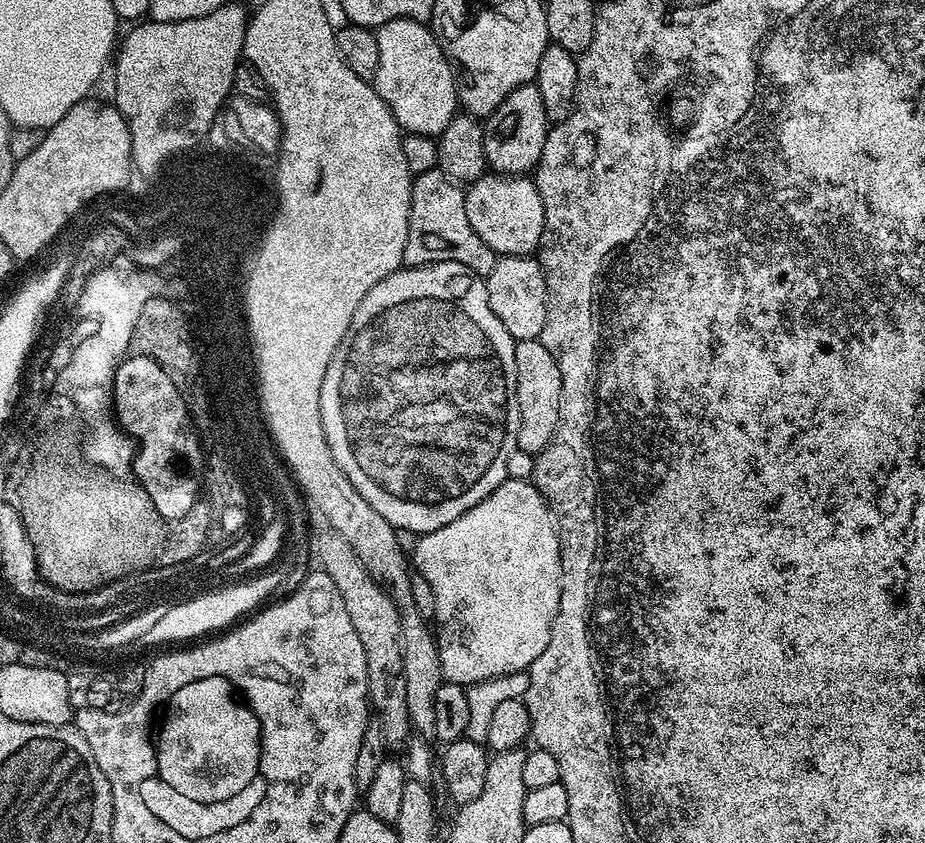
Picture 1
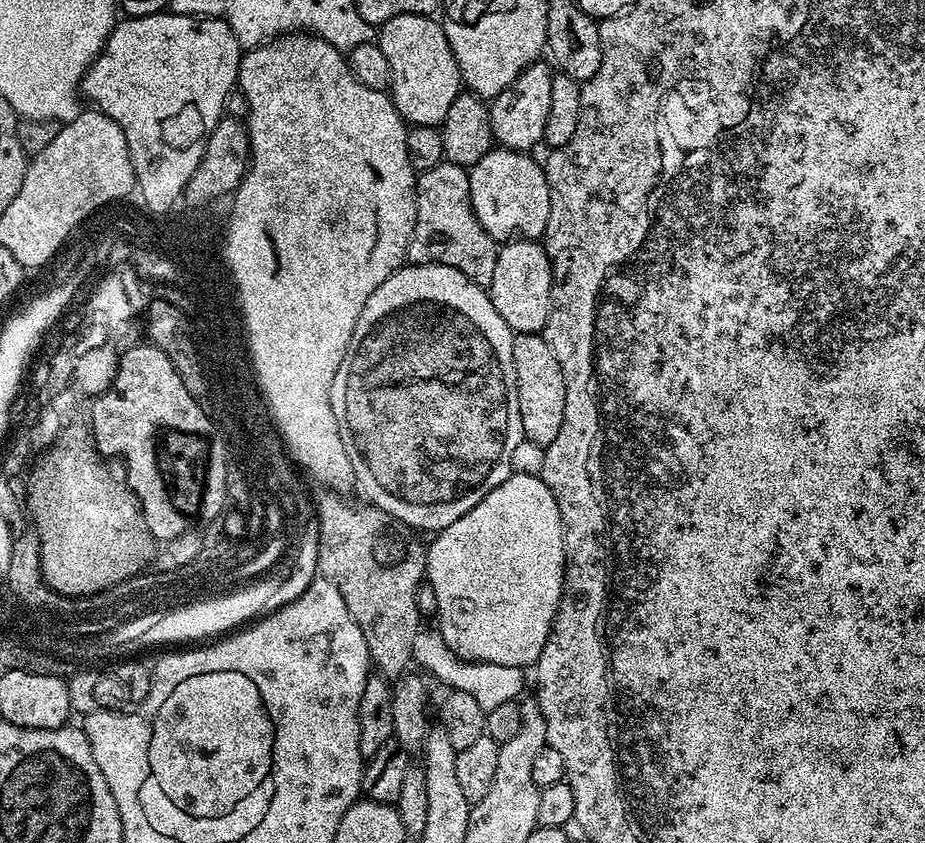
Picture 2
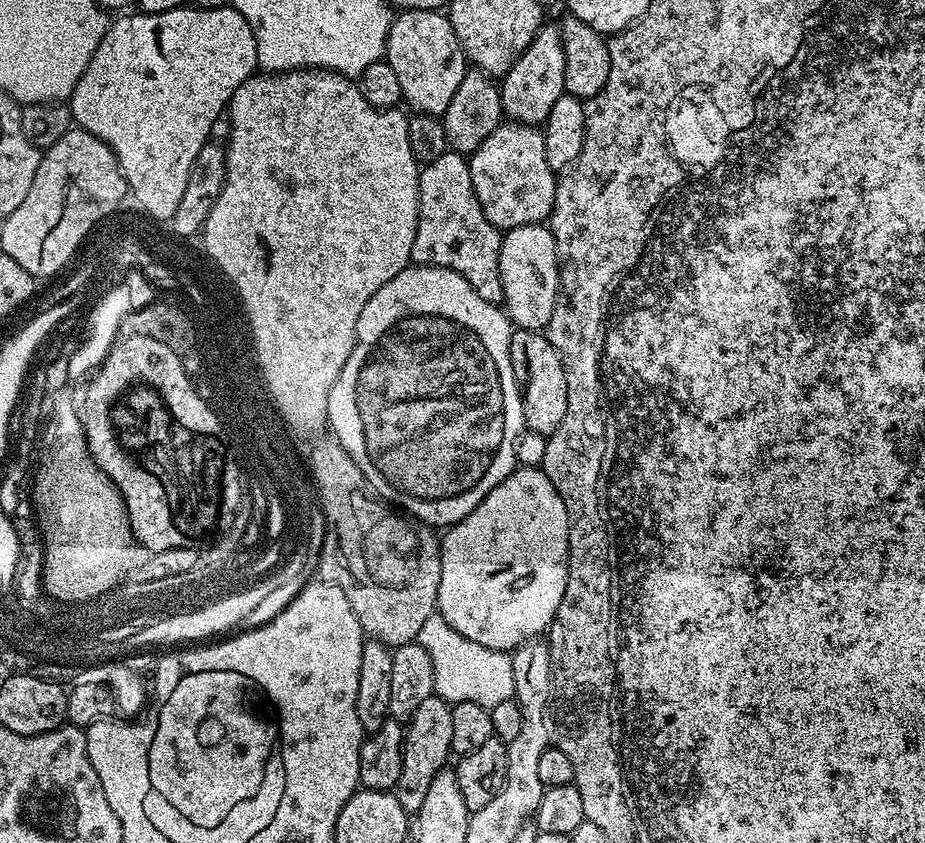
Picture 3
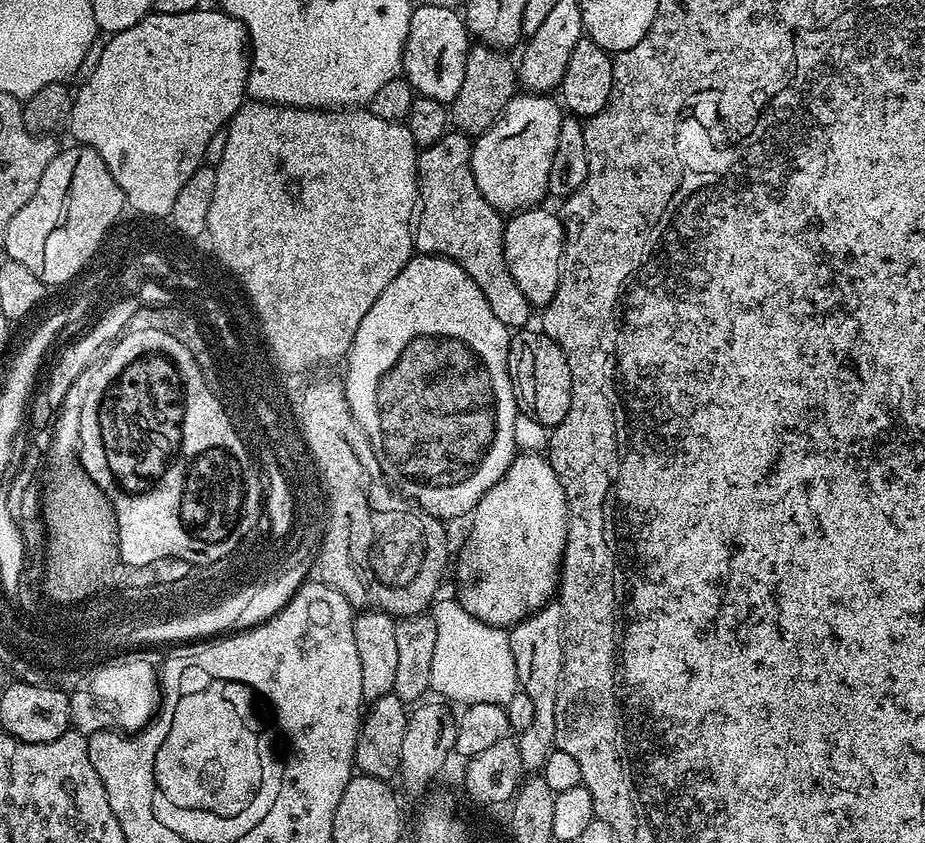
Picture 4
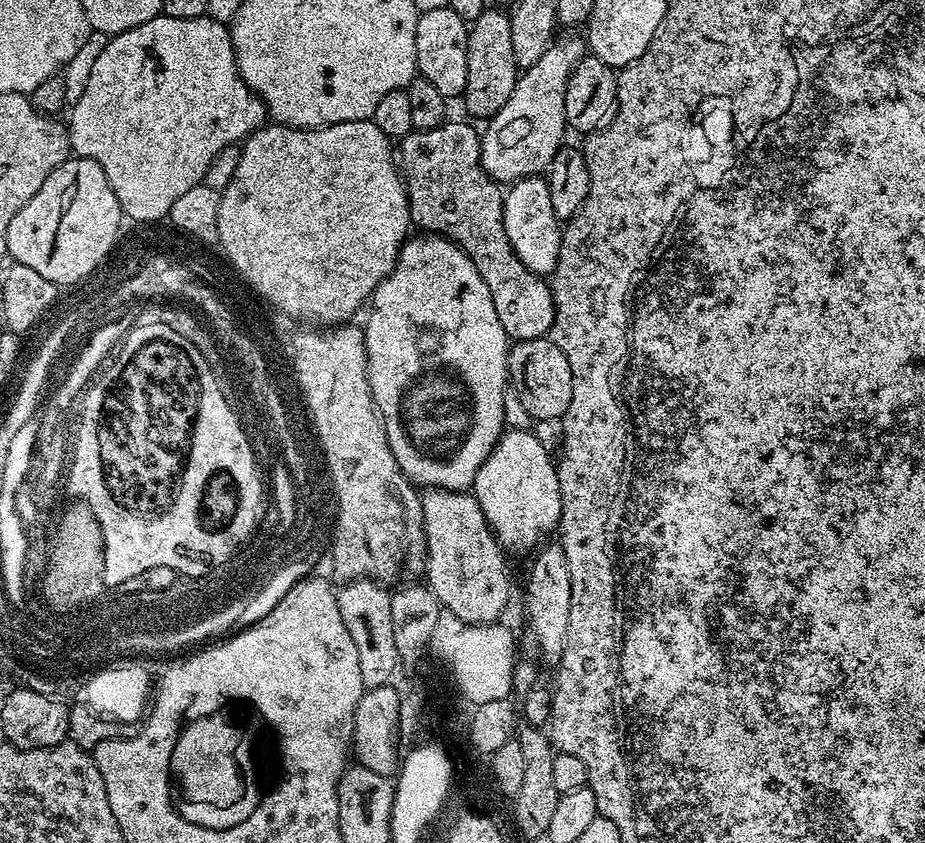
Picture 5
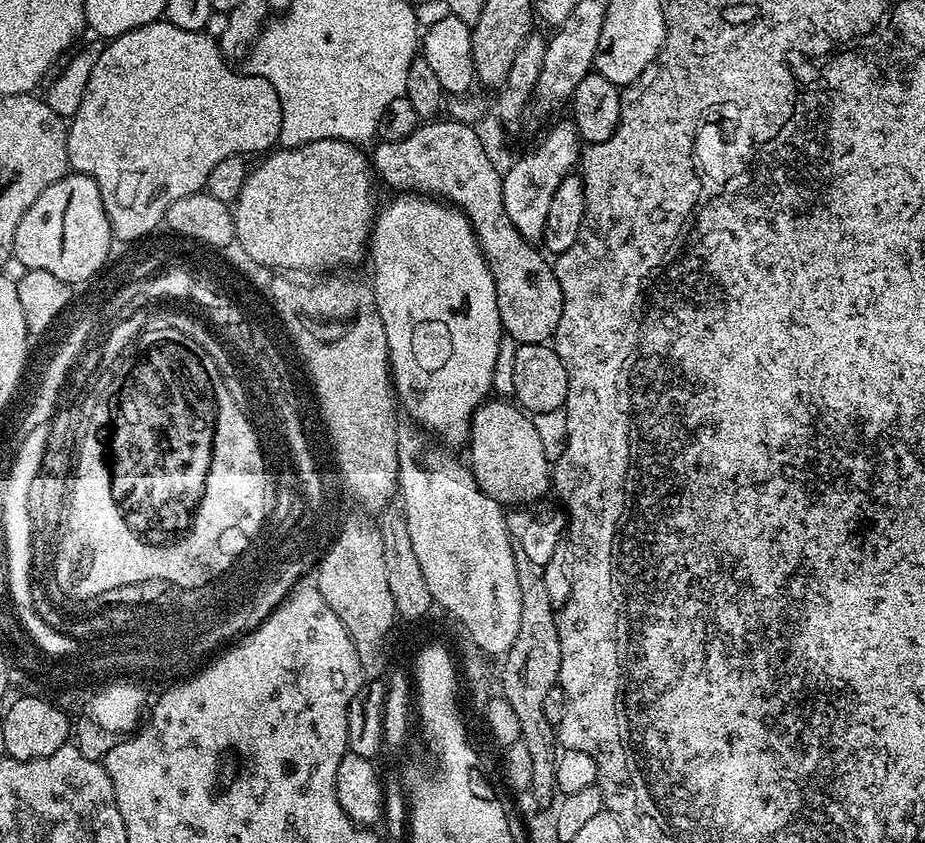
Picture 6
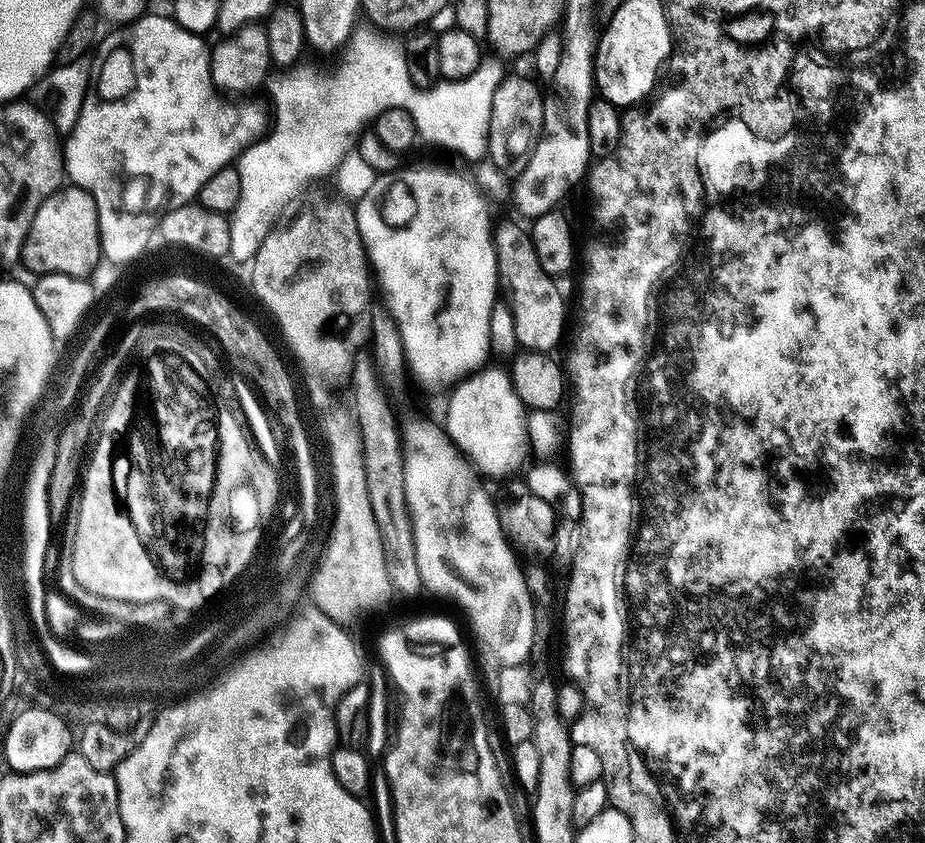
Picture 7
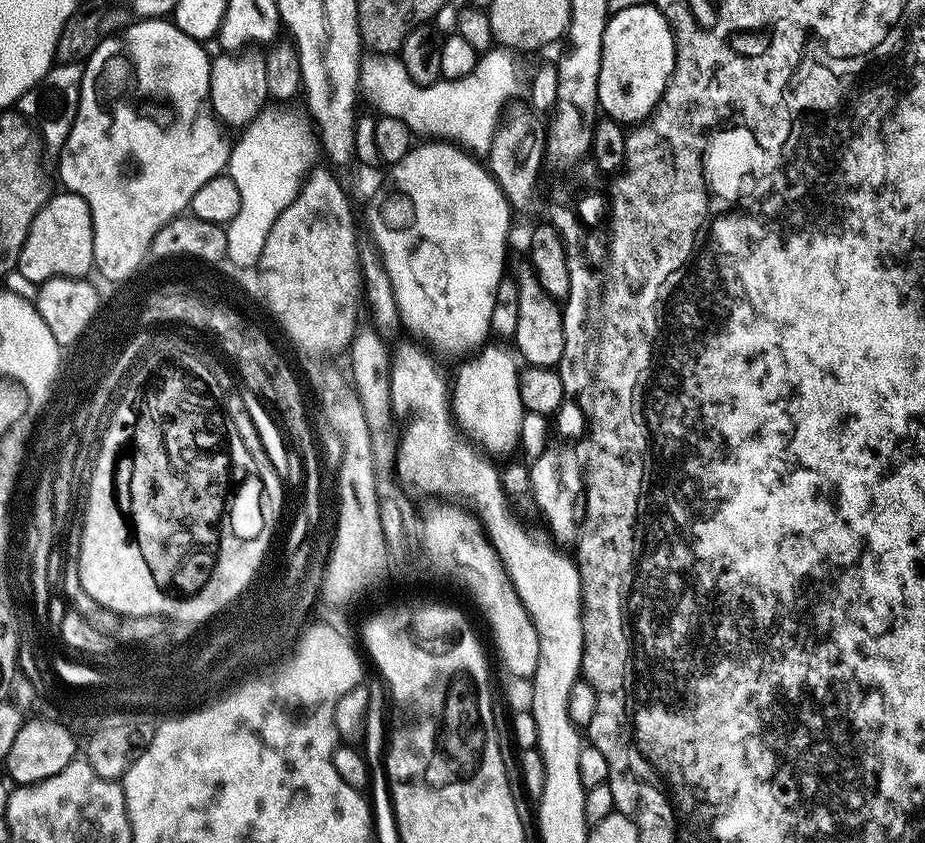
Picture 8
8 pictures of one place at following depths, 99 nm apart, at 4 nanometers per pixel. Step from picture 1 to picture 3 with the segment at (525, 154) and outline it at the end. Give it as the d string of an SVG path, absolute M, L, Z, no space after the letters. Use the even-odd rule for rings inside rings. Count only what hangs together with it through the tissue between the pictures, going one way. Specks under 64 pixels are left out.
M545 22L534 34L530 46L510 66L510 70L499 81L502 110L509 121L518 124L543 125L554 107L554 102L565 95L566 54L562 50L562 34L555 23Z

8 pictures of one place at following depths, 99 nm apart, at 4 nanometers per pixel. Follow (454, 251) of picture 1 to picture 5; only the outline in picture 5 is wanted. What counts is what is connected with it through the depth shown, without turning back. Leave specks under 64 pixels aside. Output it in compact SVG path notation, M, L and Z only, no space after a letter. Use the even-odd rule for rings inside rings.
M452 118L434 130L413 130L399 141L398 167L408 190L408 214L411 223L415 227L417 224L421 233L446 237L464 251L470 262L474 262L474 270L482 274L482 282L486 282L486 290L490 290L490 298L494 298L494 311L509 341L539 340L552 331L552 290L547 279L522 266L518 254L514 254L510 246L510 238L506 238L504 197L480 164L480 137L479 131L475 132L470 125Z

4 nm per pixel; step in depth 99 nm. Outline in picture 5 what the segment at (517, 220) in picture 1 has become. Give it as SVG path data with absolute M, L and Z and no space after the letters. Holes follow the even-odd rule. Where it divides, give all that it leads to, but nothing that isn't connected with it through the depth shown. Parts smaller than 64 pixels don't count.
M564 34L561 40L555 39L548 45L546 54L534 62L534 66L523 69L516 77L516 85L510 94L510 102L498 110L496 116L487 121L480 137L480 164L484 168L484 173L488 175L489 180L500 186L511 186L517 180L527 180L543 173L547 169L549 162L554 158L554 154L565 143L564 132L566 125L564 123L564 99L566 98L566 86L574 66L586 55L586 44L583 39L580 40L576 34Z

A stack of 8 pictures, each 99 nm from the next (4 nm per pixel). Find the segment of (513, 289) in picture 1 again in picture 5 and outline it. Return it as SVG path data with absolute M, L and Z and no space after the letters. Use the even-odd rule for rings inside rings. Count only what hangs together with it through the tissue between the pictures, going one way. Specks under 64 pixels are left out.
M529 178L517 180L503 193L504 197L504 225L506 238L510 238L510 246L514 254L536 276L551 277L556 268L556 259L560 253L560 238L562 235L561 221L554 214L554 206L550 206L550 194L547 183L539 179Z

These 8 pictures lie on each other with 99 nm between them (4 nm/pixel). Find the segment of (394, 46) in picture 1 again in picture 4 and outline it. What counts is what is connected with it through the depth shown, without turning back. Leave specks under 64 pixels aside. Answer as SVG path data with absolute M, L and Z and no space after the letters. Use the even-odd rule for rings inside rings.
M444 4L413 7L410 30L404 43L402 76L413 93L451 105L458 94L458 86L462 86L462 74L466 74L469 47L468 25L459 11L455 12Z

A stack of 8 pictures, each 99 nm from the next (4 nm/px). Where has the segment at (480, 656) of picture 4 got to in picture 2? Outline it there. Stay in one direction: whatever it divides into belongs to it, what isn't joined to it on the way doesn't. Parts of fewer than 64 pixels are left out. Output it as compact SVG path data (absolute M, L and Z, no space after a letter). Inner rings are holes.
M422 630L414 638L414 650L412 659L425 673L433 672L435 679L446 683L453 690L466 690L474 694L478 706L482 706L485 712L494 710L494 706L502 706L502 702L521 699L520 691L524 688L525 669L514 666L502 666L501 664L480 664L477 660L463 660L454 654L446 646L446 642L440 637L439 631Z

